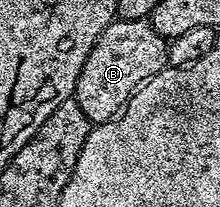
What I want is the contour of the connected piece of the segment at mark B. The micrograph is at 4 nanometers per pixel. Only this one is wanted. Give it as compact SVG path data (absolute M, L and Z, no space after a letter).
M113 19L106 29L94 41L94 49L90 49L90 57L86 57L86 65L82 65L82 73L76 82L76 103L86 113L89 123L106 123L123 112L124 106L132 100L132 94L137 91L150 77L169 66L168 43L158 33L154 33L148 19Z

